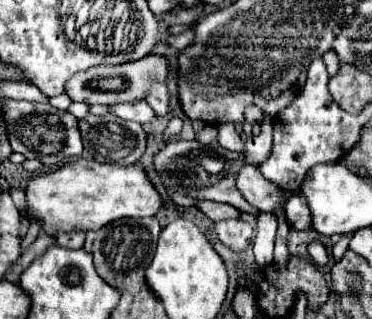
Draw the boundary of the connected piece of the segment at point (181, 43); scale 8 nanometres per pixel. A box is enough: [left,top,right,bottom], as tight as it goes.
[167,30,194,50]

